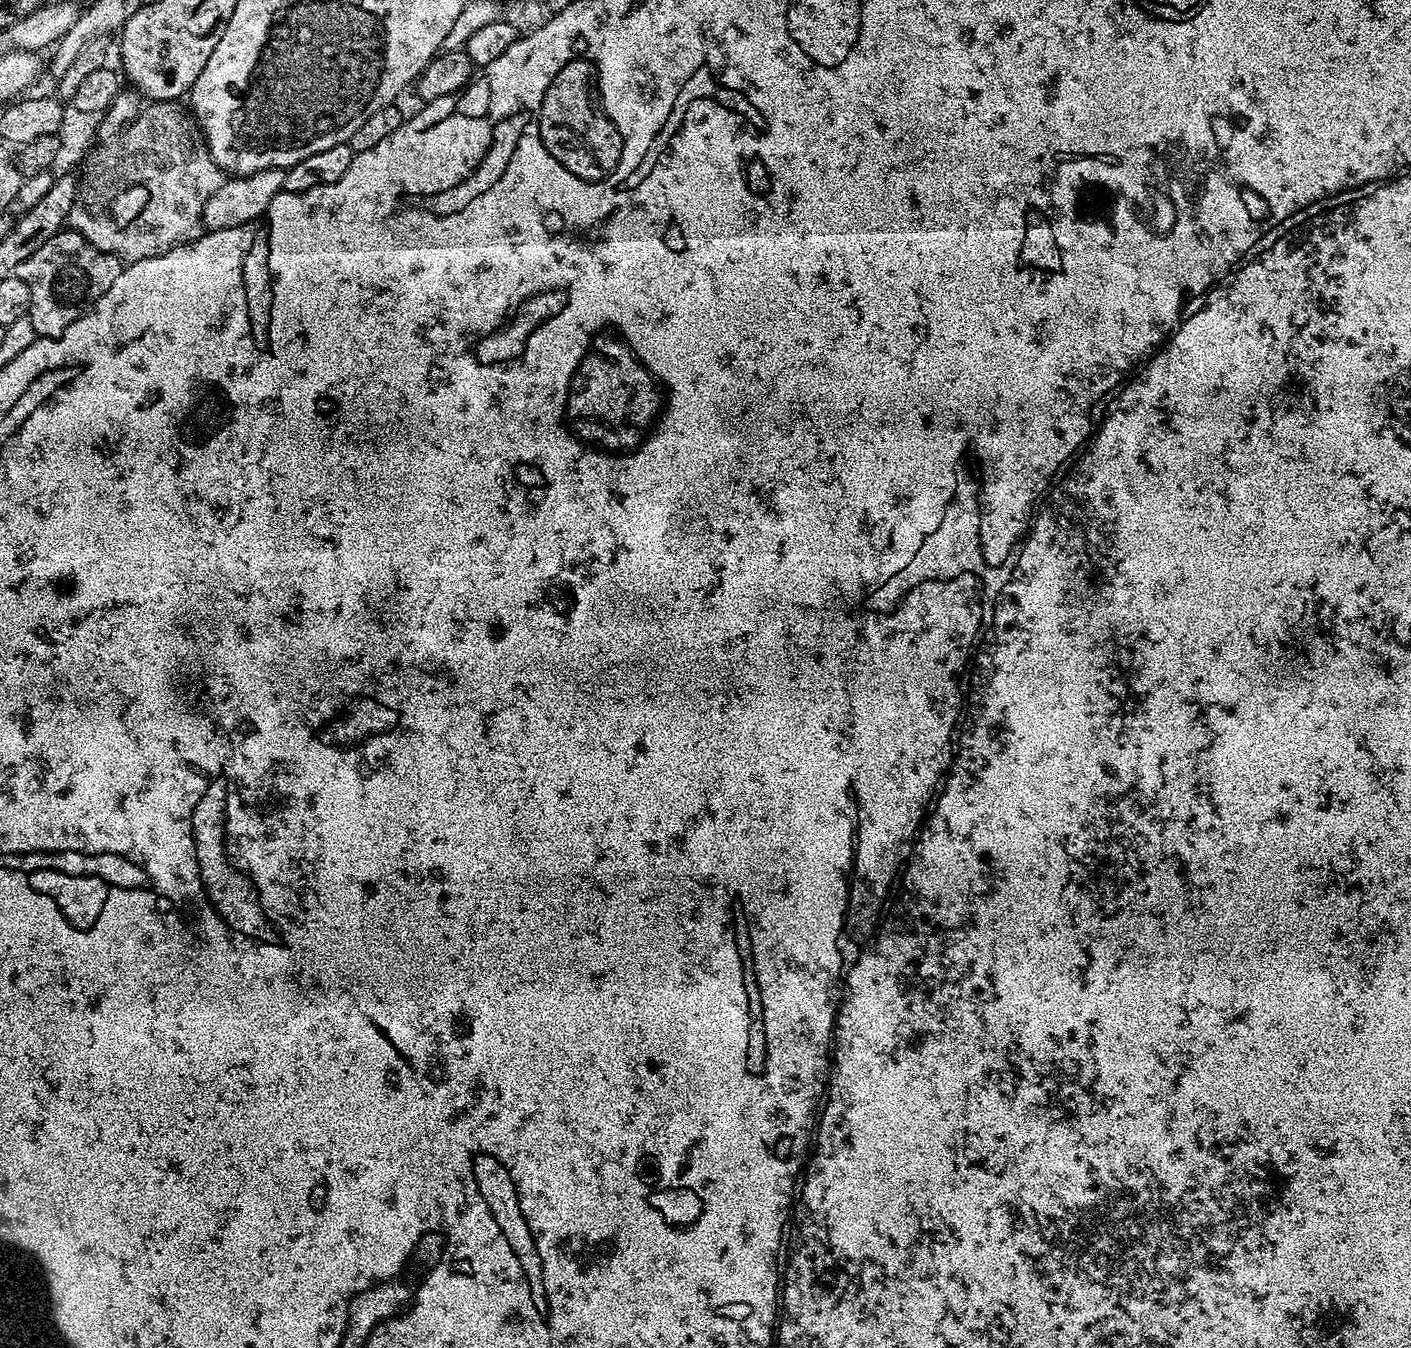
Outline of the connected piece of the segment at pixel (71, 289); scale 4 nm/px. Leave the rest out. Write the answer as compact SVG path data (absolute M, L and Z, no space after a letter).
M61 230L50 238L30 258L16 267L16 275L30 286L30 306L27 320L31 322L37 337L55 338L61 336L96 299L110 290L114 278L118 278L122 261L114 254L98 250L86 242L78 233Z

